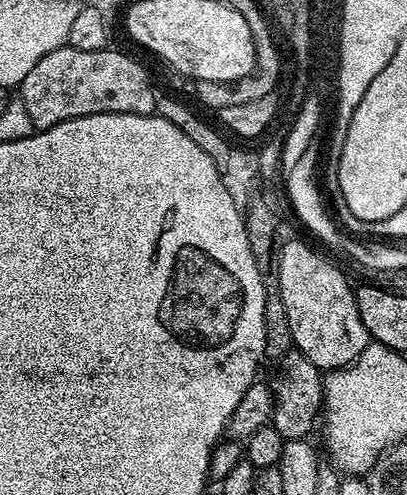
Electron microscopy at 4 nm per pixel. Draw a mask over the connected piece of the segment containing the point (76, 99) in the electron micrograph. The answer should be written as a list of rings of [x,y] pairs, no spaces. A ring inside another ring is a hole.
[[[65,45],[57,48],[53,52],[49,52],[49,56],[41,56],[41,60],[37,60],[37,64],[33,64],[29,76],[25,76],[25,80],[17,87],[17,98],[23,102],[25,111],[29,114],[29,118],[35,126],[36,131],[48,130],[57,124],[61,124],[65,120],[77,120],[81,116],[97,116],[98,114],[155,114],[155,104],[157,101],[157,93],[151,87],[151,78],[147,75],[147,70],[135,58],[130,58],[127,54],[122,54],[119,50],[111,50],[112,48],[104,48],[97,52],[81,52],[81,48],[73,48]]]

